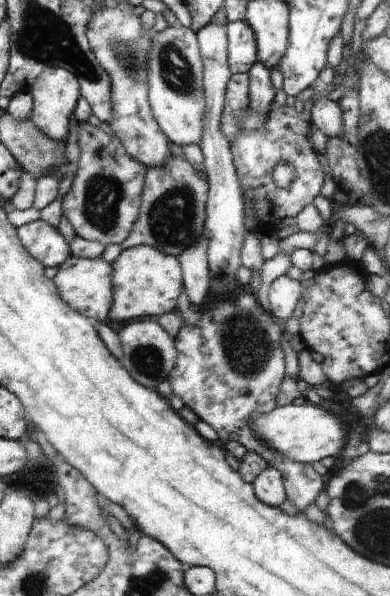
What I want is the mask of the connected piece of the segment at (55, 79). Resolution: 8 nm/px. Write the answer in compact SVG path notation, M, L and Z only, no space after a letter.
M45 65L40 71L38 79L31 87L33 97L33 108L30 114L30 121L50 139L65 143L68 137L68 125L76 109L76 103L80 99L80 83L78 79L67 69Z

